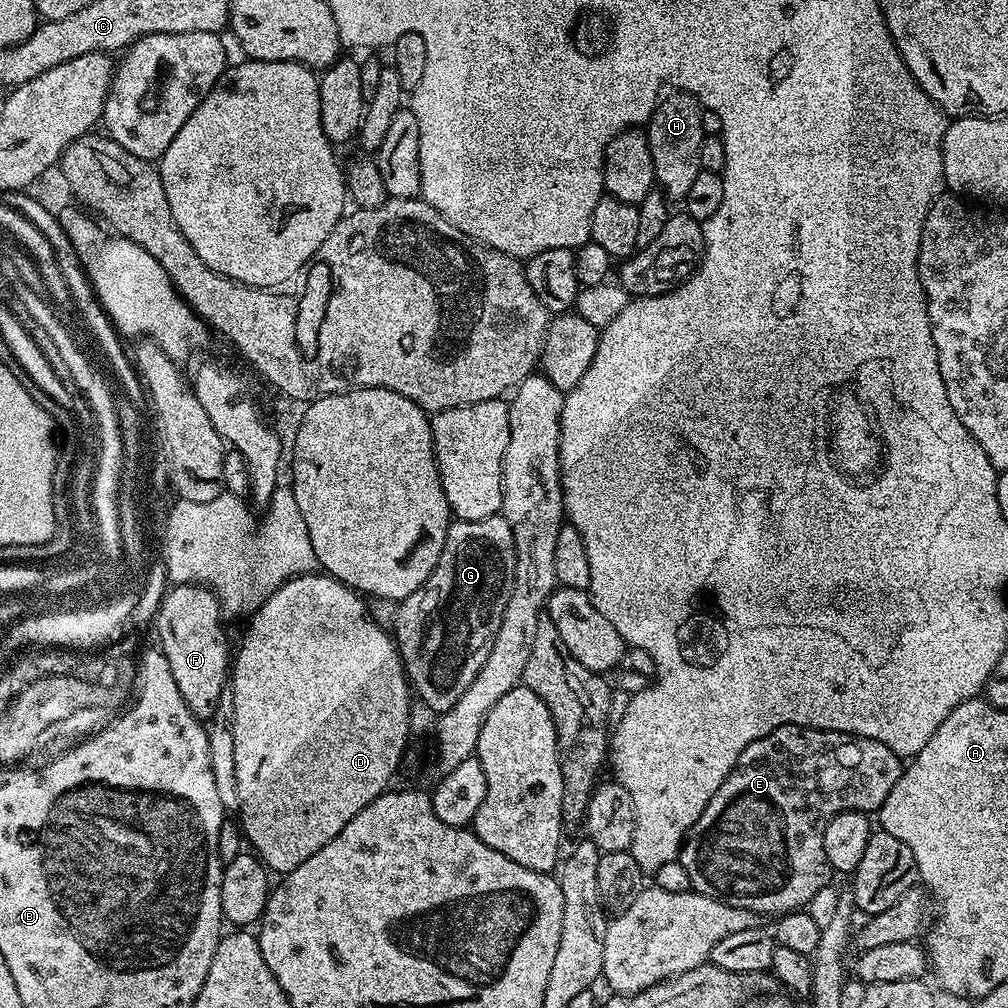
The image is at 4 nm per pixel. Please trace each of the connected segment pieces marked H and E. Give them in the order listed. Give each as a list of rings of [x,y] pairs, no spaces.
[[[669,91],[665,100],[661,99],[646,125],[646,135],[650,154],[654,158],[656,184],[666,197],[683,198],[686,190],[701,172],[698,153],[702,151],[704,131],[702,130],[702,106],[688,92]]]
[[[784,724],[766,734],[766,738],[750,742],[732,773],[718,786],[714,798],[710,798],[706,810],[702,810],[698,822],[694,822],[680,849],[678,859],[686,874],[690,874],[691,891],[761,914],[803,909],[834,876],[822,846],[830,818],[840,812],[879,813],[901,771],[901,757],[890,746],[845,732]]]

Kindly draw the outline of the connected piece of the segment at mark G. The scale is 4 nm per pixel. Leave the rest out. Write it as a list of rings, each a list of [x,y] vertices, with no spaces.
[[[503,515],[481,520],[453,519],[448,525],[438,566],[434,566],[430,578],[426,578],[426,582],[418,586],[414,594],[395,605],[394,639],[400,651],[400,661],[404,663],[404,674],[411,691],[418,700],[420,695],[421,702],[433,708],[433,713],[439,714],[453,708],[470,682],[474,682],[478,670],[482,670],[482,662],[486,662],[490,654],[498,626],[504,617],[504,607],[514,586],[515,565],[514,534]]]

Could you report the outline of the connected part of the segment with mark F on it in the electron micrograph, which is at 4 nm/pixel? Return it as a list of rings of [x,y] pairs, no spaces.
[[[178,584],[169,587],[164,593],[154,619],[154,627],[160,635],[158,647],[166,662],[170,662],[170,674],[174,674],[174,682],[178,685],[182,698],[186,698],[186,706],[202,722],[212,719],[222,690],[230,678],[230,648],[228,652],[228,636],[220,625],[220,616],[222,617],[220,601],[211,588],[198,584]]]

